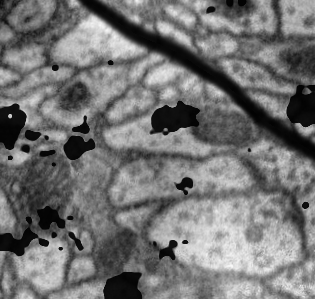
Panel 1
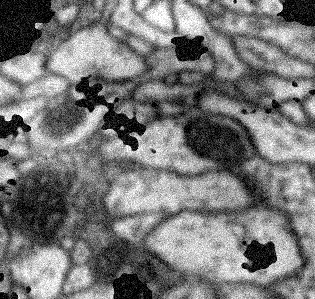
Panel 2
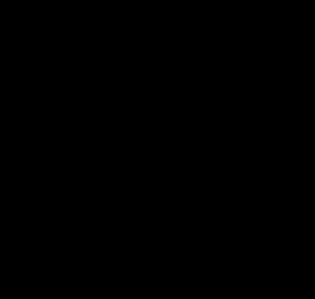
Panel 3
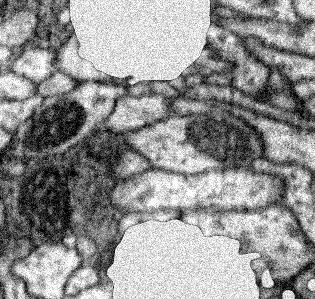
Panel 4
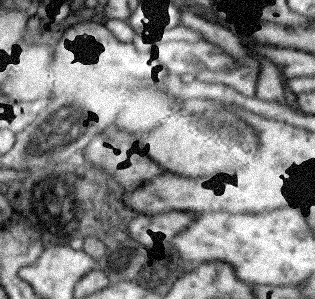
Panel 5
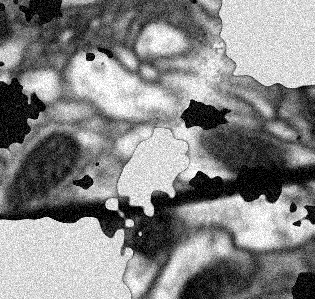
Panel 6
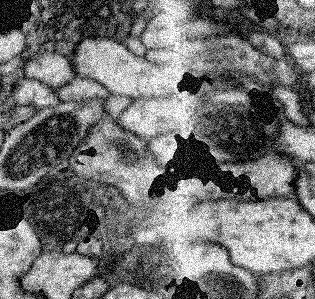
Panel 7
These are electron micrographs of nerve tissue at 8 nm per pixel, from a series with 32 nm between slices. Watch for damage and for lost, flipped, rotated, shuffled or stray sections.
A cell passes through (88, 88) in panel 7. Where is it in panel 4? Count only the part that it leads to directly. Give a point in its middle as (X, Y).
(59, 84)

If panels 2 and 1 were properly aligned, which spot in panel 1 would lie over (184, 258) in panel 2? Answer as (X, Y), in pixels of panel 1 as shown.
(189, 249)

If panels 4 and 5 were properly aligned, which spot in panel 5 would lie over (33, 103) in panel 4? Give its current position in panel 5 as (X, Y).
(41, 106)

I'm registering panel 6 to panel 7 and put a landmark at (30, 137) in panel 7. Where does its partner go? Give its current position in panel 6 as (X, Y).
(28, 163)

